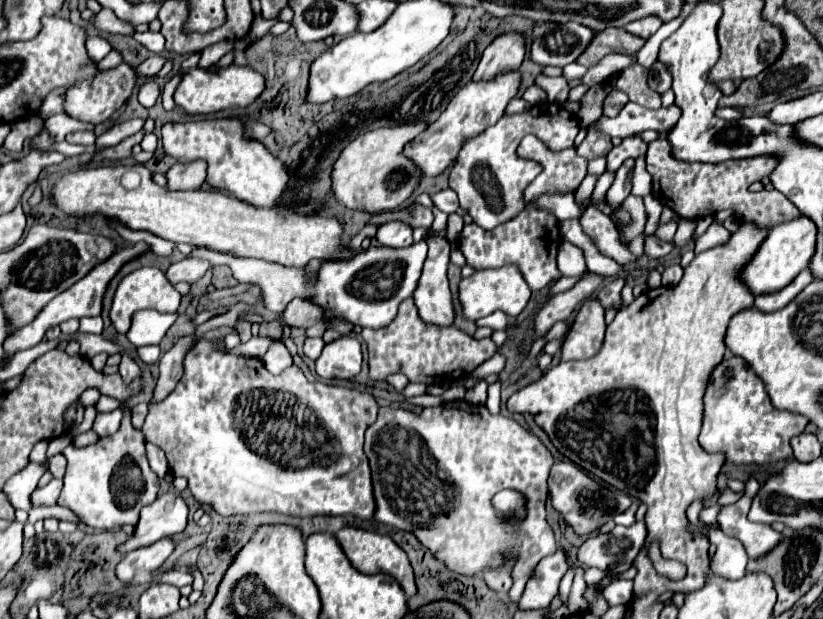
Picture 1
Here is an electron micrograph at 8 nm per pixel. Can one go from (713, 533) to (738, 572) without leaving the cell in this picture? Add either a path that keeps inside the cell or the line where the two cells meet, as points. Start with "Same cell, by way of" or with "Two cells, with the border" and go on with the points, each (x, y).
Same cell, by way of (725, 543)

